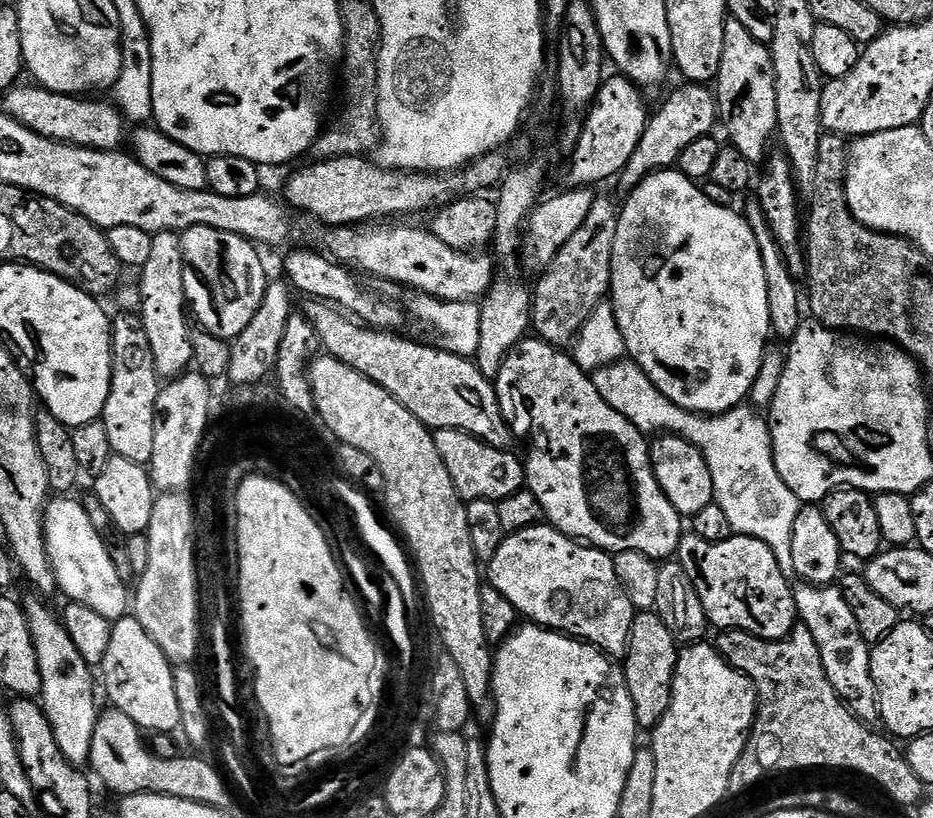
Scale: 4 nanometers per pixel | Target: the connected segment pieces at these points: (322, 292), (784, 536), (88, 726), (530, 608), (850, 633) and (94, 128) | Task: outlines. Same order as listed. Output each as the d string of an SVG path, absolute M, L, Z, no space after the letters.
M296 248L284 260L283 279L299 295L301 292L301 297L326 300L347 312L349 316L359 320L360 323L370 325L371 328L379 328L386 332L395 333L399 333L403 329L400 327L403 326L404 320L400 317L400 312L394 305L387 304L386 301L379 300L376 296L371 296L364 288L359 288L348 277L350 272L345 265L333 260L331 256L323 251L320 252L311 252L308 248Z
M602 302L594 310L594 314L587 320L583 330L577 336L572 352L573 359L580 368L593 372L592 381L598 394L604 401L618 410L628 421L634 422L645 434L669 434L689 440L695 448L706 458L706 466L710 466L710 478L714 478L716 491L715 503L722 506L722 510L730 517L730 526L733 533L758 538L758 542L766 542L770 550L774 550L774 558L778 558L778 566L786 574L794 573L794 557L790 555L790 538L794 534L794 518L798 518L802 501L782 482L776 469L774 454L772 453L772 430L767 419L764 420L759 411L752 406L732 408L728 412L721 412L719 416L705 416L699 412L687 411L670 402L649 380L649 376L632 362L624 359L608 367L606 365L620 359L626 354L625 342L621 330L618 328L617 318L613 313L611 303Z
M40 598L23 601L24 615L28 618L30 638L34 642L34 650L38 654L38 670L42 674L42 686L38 697L46 718L50 722L50 730L54 730L54 740L58 748L72 764L77 766L87 765L90 761L90 746L94 742L94 726L98 715L96 708L96 688L92 685L93 669L84 661L82 654L74 647L70 634L66 634L66 626L59 615L56 616L47 608L45 601Z
M541 522L535 524L533 528L527 528L521 532L505 535L502 546L498 546L498 554L494 554L492 561L486 565L486 576L487 579L488 576L492 579L489 580L491 587L498 589L502 594L502 598L506 598L506 602L510 602L510 606L514 606L517 613L519 613L525 621L538 624L542 628L550 628L554 632L565 633L578 640L583 640L591 644L592 647L600 649L600 651L609 658L620 658L627 653L630 630L632 629L632 623L636 617L637 609L632 607L630 598L626 598L626 590L622 590L622 586L618 582L618 574L614 574L612 556L605 552L604 549L594 548L583 542L577 542L573 540L571 536L561 534L557 528L553 528L547 523Z
M803 582L793 587L792 593L799 623L808 628L810 634L814 634L814 642L818 642L822 666L826 670L826 678L830 678L830 686L834 686L840 699L859 720L869 726L875 725L880 720L880 703L872 677L870 645L862 638L862 630L858 630L858 622L846 598L839 587Z
M13 86L9 92L3 93L2 100L4 100L4 104L2 104L2 110L22 126L34 130L34 134L38 134L42 138L56 140L59 144L73 144L79 148L93 148L99 152L117 151L121 147L120 143L123 140L125 143L126 132L124 136L124 127L126 127L126 121L115 103L103 104L100 100L92 100L96 98L85 98L80 94L66 92L52 92L48 88L39 86L31 86L32 88L20 87Z

